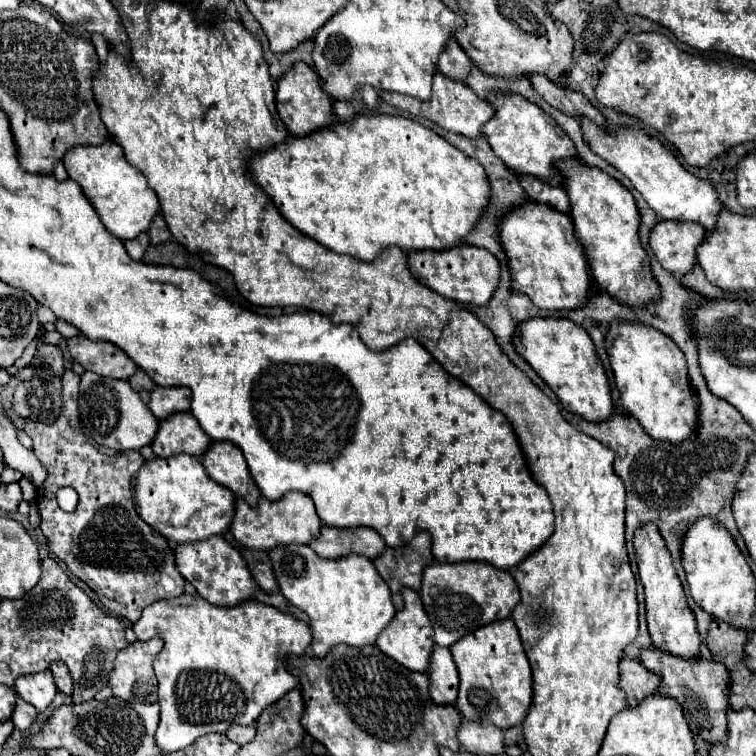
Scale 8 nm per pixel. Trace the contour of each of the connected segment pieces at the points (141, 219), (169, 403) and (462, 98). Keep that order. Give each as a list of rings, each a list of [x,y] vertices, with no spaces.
[[[114,141],[96,147],[74,147],[64,155],[64,165],[70,179],[74,179],[92,201],[108,231],[122,241],[136,239],[136,235],[148,231],[152,219],[160,213],[160,201],[146,185],[146,177],[126,161],[122,147]]]
[[[156,387],[152,391],[152,399],[148,407],[162,421],[172,413],[188,411],[190,399],[192,399],[192,393],[188,387]]]
[[[440,73],[434,75],[434,87],[432,87],[432,99],[430,101],[420,101],[420,99],[412,99],[408,95],[400,95],[400,93],[380,93],[382,101],[388,103],[388,105],[394,105],[402,111],[408,111],[410,115],[416,115],[416,117],[424,117],[424,119],[430,119],[434,123],[438,123],[440,127],[444,127],[446,131],[452,131],[452,133],[458,133],[458,135],[464,135],[468,139],[476,139],[482,135],[482,127],[486,121],[490,121],[494,117],[494,107],[480,99],[466,83],[458,83],[458,81],[452,81]]]

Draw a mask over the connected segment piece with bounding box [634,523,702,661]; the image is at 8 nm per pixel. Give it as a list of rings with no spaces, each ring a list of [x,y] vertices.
[[[648,523],[636,531],[634,549],[636,549],[640,581],[644,585],[644,595],[646,595],[646,621],[648,621],[648,633],[652,637],[652,645],[662,651],[668,651],[680,659],[698,661],[702,639],[696,629],[696,619],[686,603],[686,593],[682,589],[682,583],[672,565],[670,553],[666,549],[664,539],[660,537],[656,525]]]

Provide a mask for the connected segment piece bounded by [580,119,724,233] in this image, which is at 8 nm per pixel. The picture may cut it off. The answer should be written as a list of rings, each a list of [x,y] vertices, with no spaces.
[[[582,119],[580,123],[590,149],[596,151],[596,155],[606,159],[610,165],[614,165],[620,173],[624,173],[660,219],[700,223],[706,227],[708,233],[716,229],[718,215],[724,209],[722,201],[718,199],[716,187],[710,181],[688,173],[682,163],[658,141],[658,137],[650,137],[644,131],[630,127],[612,129],[608,133],[588,119]]]

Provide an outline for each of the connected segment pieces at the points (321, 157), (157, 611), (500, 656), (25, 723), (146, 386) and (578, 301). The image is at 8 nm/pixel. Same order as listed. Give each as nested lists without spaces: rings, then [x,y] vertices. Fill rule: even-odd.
[[[358,115],[354,117],[350,123],[332,123],[332,127],[326,127],[324,131],[316,131],[316,135],[306,135],[304,139],[296,139],[296,137],[288,137],[286,143],[268,149],[260,155],[256,155],[252,159],[252,175],[256,177],[258,185],[272,197],[272,201],[276,203],[276,207],[280,209],[280,213],[304,235],[316,239],[318,243],[322,243],[324,247],[328,247],[330,251],[336,253],[344,253],[344,255],[352,255],[360,261],[374,261],[382,251],[386,251],[386,247],[400,247],[402,251],[444,251],[444,249],[452,249],[462,245],[464,237],[468,233],[472,233],[472,229],[484,219],[484,213],[490,205],[490,189],[492,185],[488,183],[488,175],[484,171],[484,167],[480,167],[480,163],[464,153],[460,153],[456,147],[452,147],[444,137],[436,135],[432,129],[420,125],[418,121],[406,119],[406,117],[394,117],[394,115]]]
[[[180,595],[148,605],[142,617],[132,625],[140,641],[160,637],[164,649],[154,659],[154,673],[158,677],[158,703],[160,725],[156,731],[156,745],[162,755],[190,747],[198,737],[208,733],[224,733],[234,725],[256,725],[260,711],[270,707],[300,685],[286,669],[288,655],[304,655],[308,643],[312,643],[312,631],[306,623],[278,611],[272,605],[260,601],[244,601],[236,607],[216,607],[200,595]]]
[[[512,619],[494,621],[456,641],[452,647],[454,663],[460,671],[460,693],[456,709],[466,721],[490,721],[500,729],[510,729],[528,715],[532,705],[532,669],[518,629]]]
[[[18,699],[18,705],[16,705],[14,711],[16,713],[14,713],[12,721],[14,721],[16,729],[20,729],[20,731],[28,731],[38,719],[38,711],[32,705],[28,705],[26,701],[22,701],[22,699]]]
[[[138,369],[136,375],[132,375],[128,381],[136,391],[152,391],[152,387],[156,387],[156,383],[152,383],[152,379],[142,369]]]
[[[528,201],[504,217],[500,241],[510,261],[514,291],[526,293],[540,309],[548,311],[568,311],[588,303],[592,289],[588,261],[580,239],[574,235],[574,223],[566,213]]]

